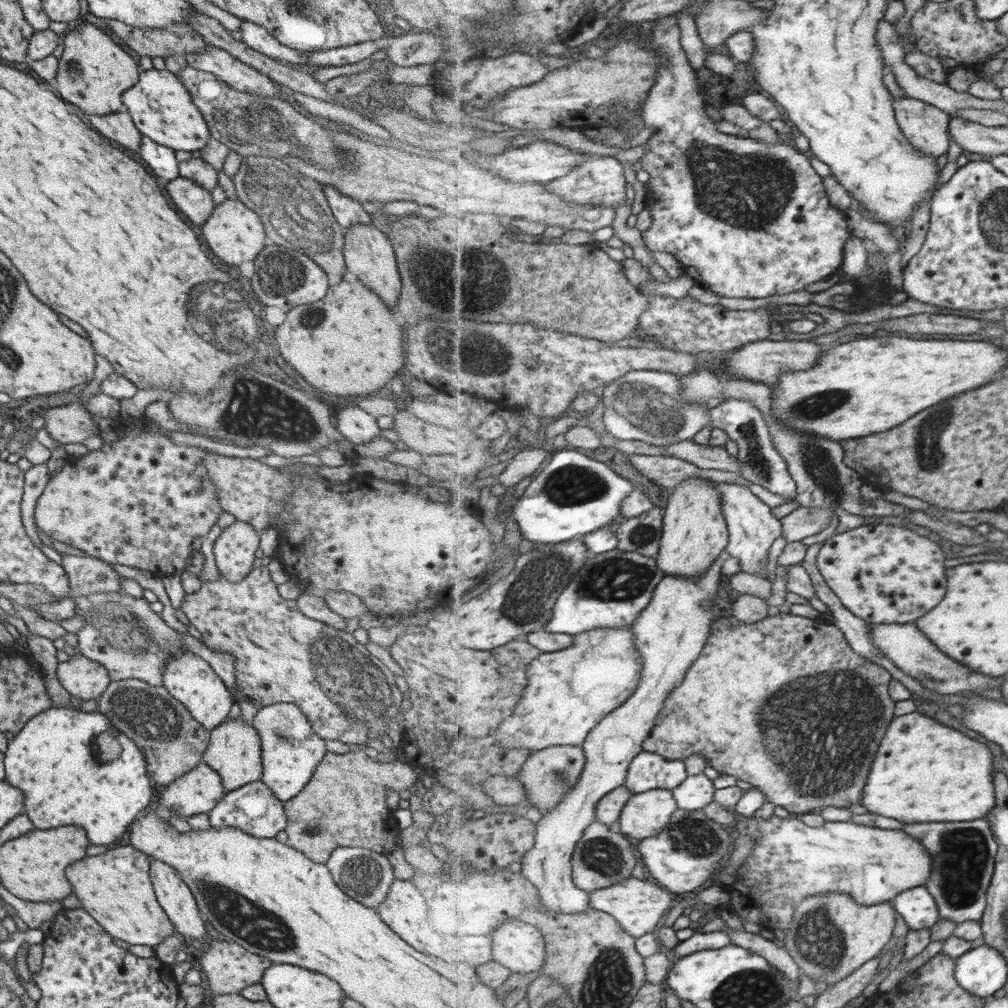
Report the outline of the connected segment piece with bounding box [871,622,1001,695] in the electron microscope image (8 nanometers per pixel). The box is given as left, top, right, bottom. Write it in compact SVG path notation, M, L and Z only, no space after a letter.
M915 622L902 624L887 624L875 626L871 623L874 643L882 650L883 656L889 658L901 671L919 680L927 689L940 694L963 694L963 692L978 692L997 686L1001 678L989 678L985 674L977 674L957 660L943 654Z

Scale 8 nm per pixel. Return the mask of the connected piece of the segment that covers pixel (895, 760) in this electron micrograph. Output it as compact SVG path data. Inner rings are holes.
M917 711L895 718L873 764L863 806L901 822L967 822L996 808L996 771L987 744Z

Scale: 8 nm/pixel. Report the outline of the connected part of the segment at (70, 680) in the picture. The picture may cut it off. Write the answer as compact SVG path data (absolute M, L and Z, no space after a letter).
M81 654L69 655L68 660L58 662L55 674L70 696L82 701L97 700L111 681L107 669L99 661Z

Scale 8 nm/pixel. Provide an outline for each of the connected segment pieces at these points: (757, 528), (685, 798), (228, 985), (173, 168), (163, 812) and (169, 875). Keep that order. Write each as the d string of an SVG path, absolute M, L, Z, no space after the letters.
M721 483L718 489L721 492L721 507L730 526L727 555L738 559L743 572L759 577L762 574L761 568L767 562L767 550L771 550L777 536L784 534L783 523L781 519L775 518L771 508L761 502L749 488L735 483Z
M704 772L689 775L687 780L673 790L678 808L683 810L701 810L714 801L716 789L713 780Z
M227 940L211 941L205 951L201 950L195 955L201 967L200 976L205 977L205 982L212 995L235 994L246 986L259 983L263 972L272 964L270 960L257 956L242 946Z
M141 136L139 156L145 160L147 168L165 180L173 180L178 176L178 162L174 158L174 152L166 146L153 142L150 138Z
M201 762L183 776L173 780L171 784L165 785L165 789L161 793L161 797L159 797L155 810L158 819L166 823L171 818L172 812L175 812L177 816L181 816L186 820L192 814L208 814L219 800L223 798L225 793L220 776L210 766Z
M149 861L149 880L159 907L168 916L176 934L184 937L188 944L190 939L201 942L205 936L205 925L200 917L193 894L189 887L177 876L175 869L157 861Z

